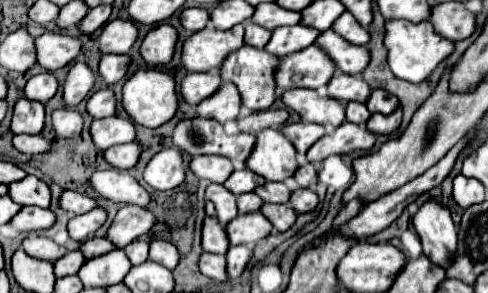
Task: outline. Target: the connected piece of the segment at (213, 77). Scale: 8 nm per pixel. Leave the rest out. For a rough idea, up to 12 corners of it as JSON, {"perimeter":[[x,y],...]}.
{"perimeter":[[218,72],[186,74],[180,96],[190,104],[214,94],[222,84]]}

